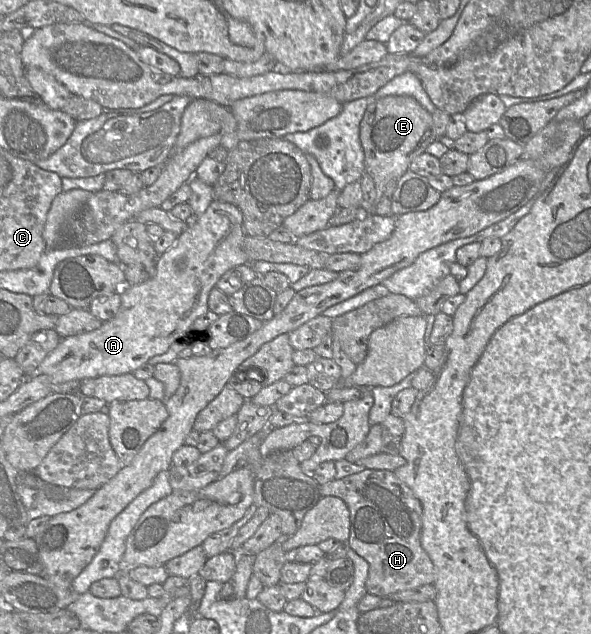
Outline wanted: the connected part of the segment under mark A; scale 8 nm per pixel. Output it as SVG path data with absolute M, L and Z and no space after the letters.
M213 200L202 215L189 222L175 244L157 257L155 273L148 281L122 287L120 310L113 319L92 332L61 339L58 346L38 366L36 373L47 375L53 384L133 373L150 358L167 352L172 343L182 341L185 332L192 330L192 324L198 317L209 311L209 293L221 276L231 268L249 263L244 251L245 236L240 209L233 204Z

